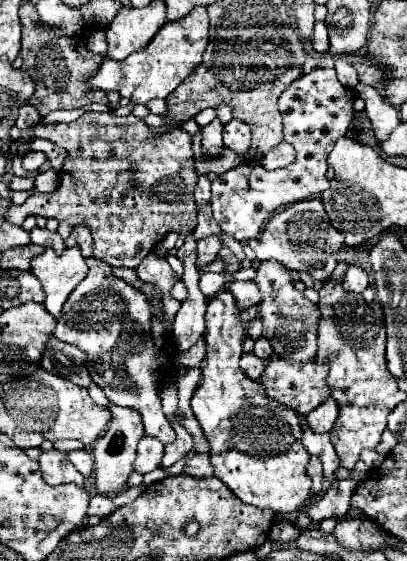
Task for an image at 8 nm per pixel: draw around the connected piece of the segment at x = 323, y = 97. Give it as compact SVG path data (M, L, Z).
M328 68L304 74L280 94L278 108L282 114L284 141L294 146L296 160L294 164L278 170L266 170L259 163L248 162L220 174L212 182L212 210L222 232L236 240L256 238L274 210L288 202L320 194L328 188L328 154L324 150L348 131L355 114L354 96L352 88L340 84L336 70Z

